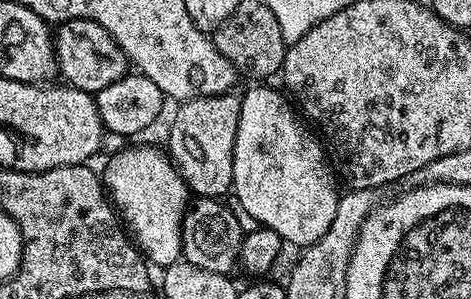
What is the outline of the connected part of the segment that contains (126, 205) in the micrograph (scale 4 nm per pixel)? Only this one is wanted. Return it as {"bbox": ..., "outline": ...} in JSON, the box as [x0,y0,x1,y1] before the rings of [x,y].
{"bbox":[102,144,190,268],"outline":[[[132,144],[125,145],[124,149],[119,150],[118,153],[111,155],[107,159],[108,163],[105,164],[104,170],[102,169],[102,181],[104,189],[115,209],[118,211],[119,217],[122,219],[123,225],[126,227],[129,235],[134,239],[139,251],[144,255],[145,259],[153,267],[163,268],[181,261],[182,251],[184,249],[184,216],[190,209],[190,191],[187,183],[184,182],[184,177],[180,175],[180,171],[176,169],[175,162],[163,149],[155,150],[152,146],[132,146]]]}

